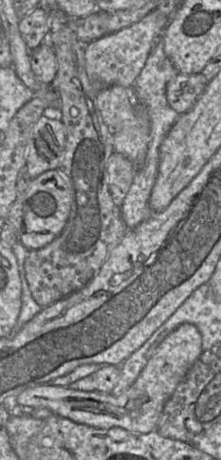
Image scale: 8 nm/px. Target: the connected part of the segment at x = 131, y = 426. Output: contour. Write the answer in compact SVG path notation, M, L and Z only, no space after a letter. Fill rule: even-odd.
M190 323L181 324L167 335L148 360L137 380L121 394L84 392L51 383L26 389L17 397L22 408L45 408L75 423L100 429L120 427L130 432L156 431L163 408L202 353L202 336Z

